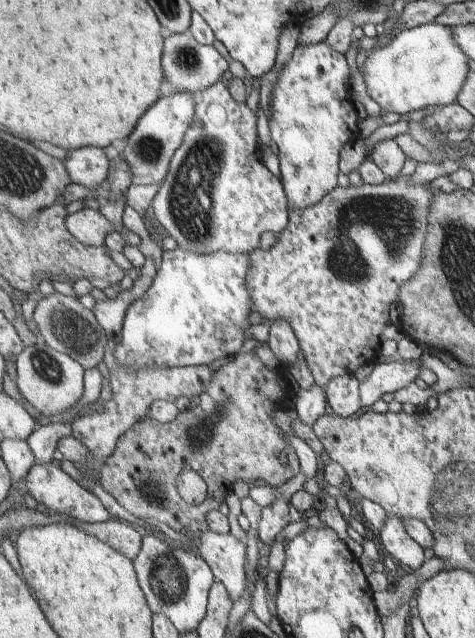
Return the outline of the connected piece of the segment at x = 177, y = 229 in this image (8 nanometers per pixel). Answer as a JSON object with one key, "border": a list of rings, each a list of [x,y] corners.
{"border":[[[220,80],[199,94],[195,121],[183,146],[176,152],[168,177],[162,183],[152,205],[168,236],[184,251],[197,254],[251,253],[260,247],[266,231],[280,234],[291,221],[290,199],[283,178],[276,177],[264,162],[264,149],[258,135],[260,115],[232,95],[230,85]]]}

